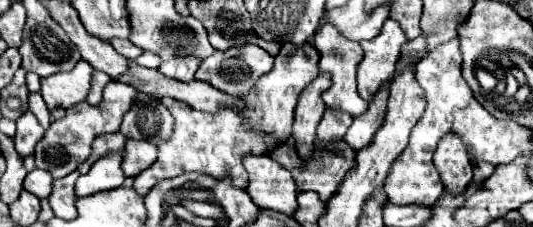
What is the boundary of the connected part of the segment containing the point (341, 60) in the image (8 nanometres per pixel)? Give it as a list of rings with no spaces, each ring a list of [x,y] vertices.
[[[323,24],[323,28],[317,30],[315,38],[313,38],[313,46],[319,50],[321,54],[321,60],[319,60],[319,68],[323,72],[329,72],[331,78],[333,78],[333,86],[323,94],[323,100],[329,108],[335,108],[335,110],[341,110],[341,112],[347,112],[351,116],[361,116],[369,104],[359,96],[357,92],[357,80],[355,80],[355,74],[357,74],[357,64],[361,62],[363,58],[363,50],[357,42],[351,42],[347,38],[343,38],[333,24]]]

